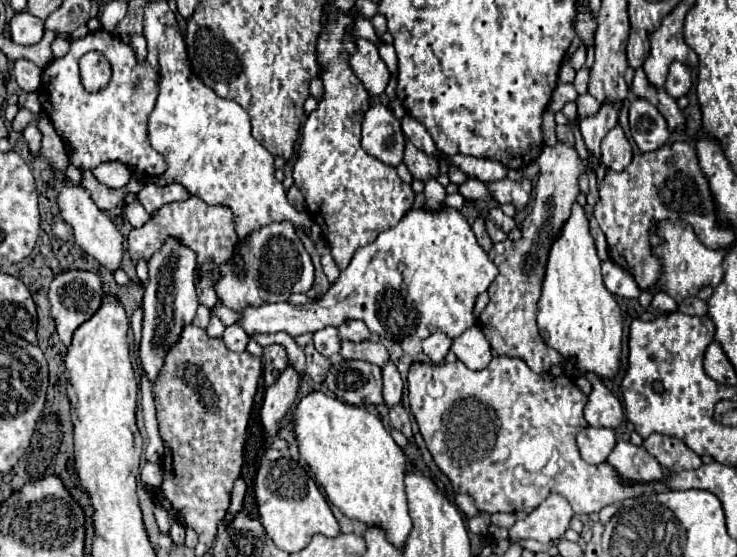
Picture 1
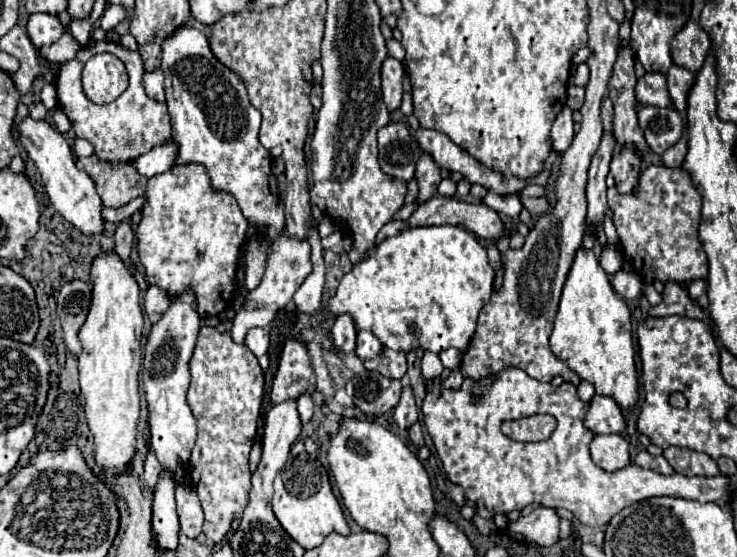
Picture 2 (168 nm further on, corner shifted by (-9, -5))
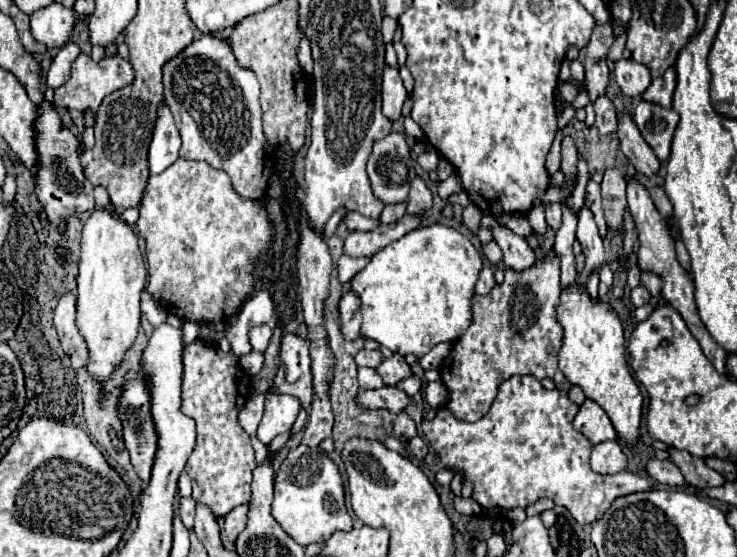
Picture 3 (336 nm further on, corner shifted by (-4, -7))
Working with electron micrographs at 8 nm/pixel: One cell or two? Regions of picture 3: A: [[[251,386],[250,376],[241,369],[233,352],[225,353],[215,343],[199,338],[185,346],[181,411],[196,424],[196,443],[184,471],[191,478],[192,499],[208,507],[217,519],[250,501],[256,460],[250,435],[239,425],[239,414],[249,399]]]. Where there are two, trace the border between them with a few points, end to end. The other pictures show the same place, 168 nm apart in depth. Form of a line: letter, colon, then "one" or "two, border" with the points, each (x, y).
A: one

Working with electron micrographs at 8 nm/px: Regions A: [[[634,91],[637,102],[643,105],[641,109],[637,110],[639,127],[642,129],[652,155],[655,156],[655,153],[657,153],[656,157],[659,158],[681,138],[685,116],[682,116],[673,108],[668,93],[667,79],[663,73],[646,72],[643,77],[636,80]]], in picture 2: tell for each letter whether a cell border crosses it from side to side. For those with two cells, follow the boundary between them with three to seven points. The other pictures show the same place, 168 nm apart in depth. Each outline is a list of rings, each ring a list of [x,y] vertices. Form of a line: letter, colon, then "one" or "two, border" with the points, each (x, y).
A: two, border (643, 106), (645, 104), (653, 104), (672, 108)

